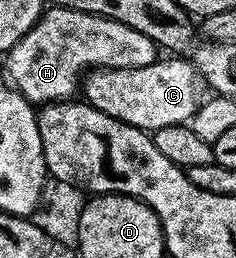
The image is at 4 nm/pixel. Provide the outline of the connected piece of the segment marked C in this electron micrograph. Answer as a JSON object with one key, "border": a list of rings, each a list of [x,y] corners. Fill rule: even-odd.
{"border":[[[162,56],[144,68],[91,70],[85,75],[80,90],[85,101],[100,112],[153,132],[169,126],[189,123],[200,105],[200,75],[191,62],[181,56]],[[86,93],[86,94],[85,94]]]}

